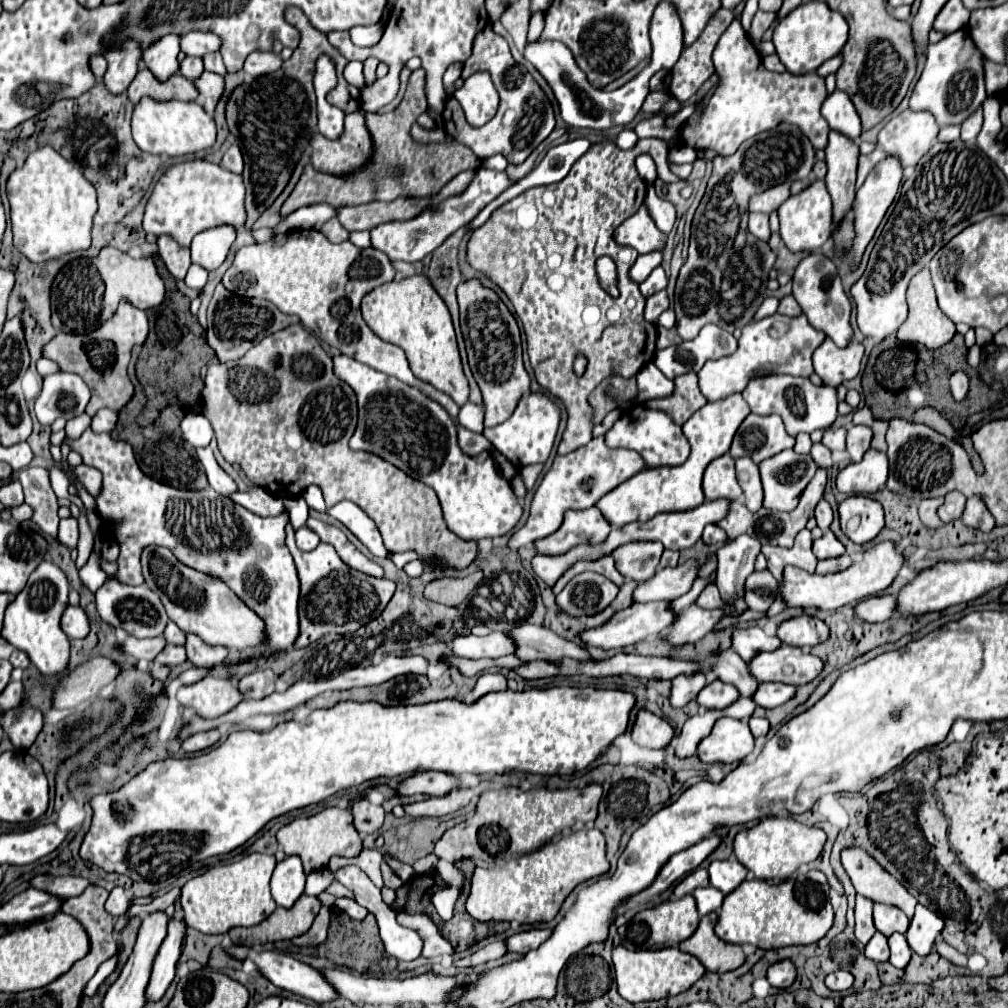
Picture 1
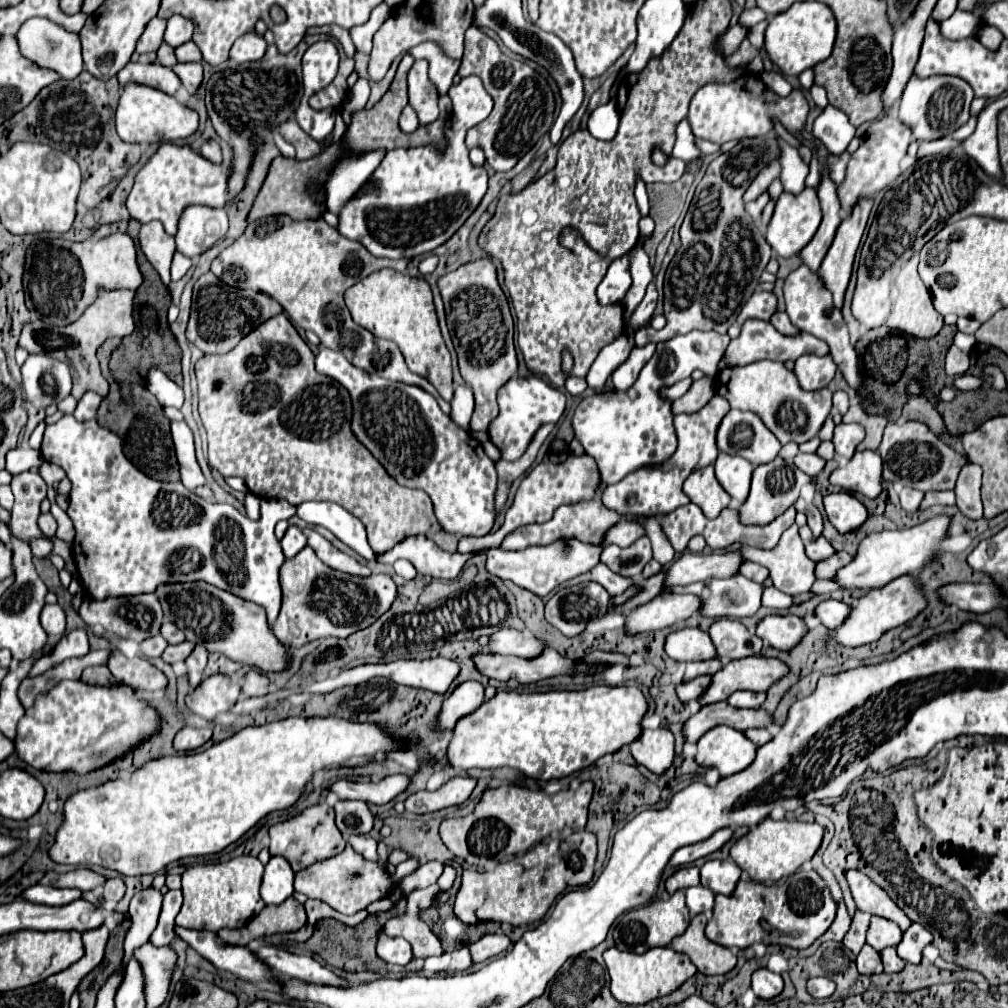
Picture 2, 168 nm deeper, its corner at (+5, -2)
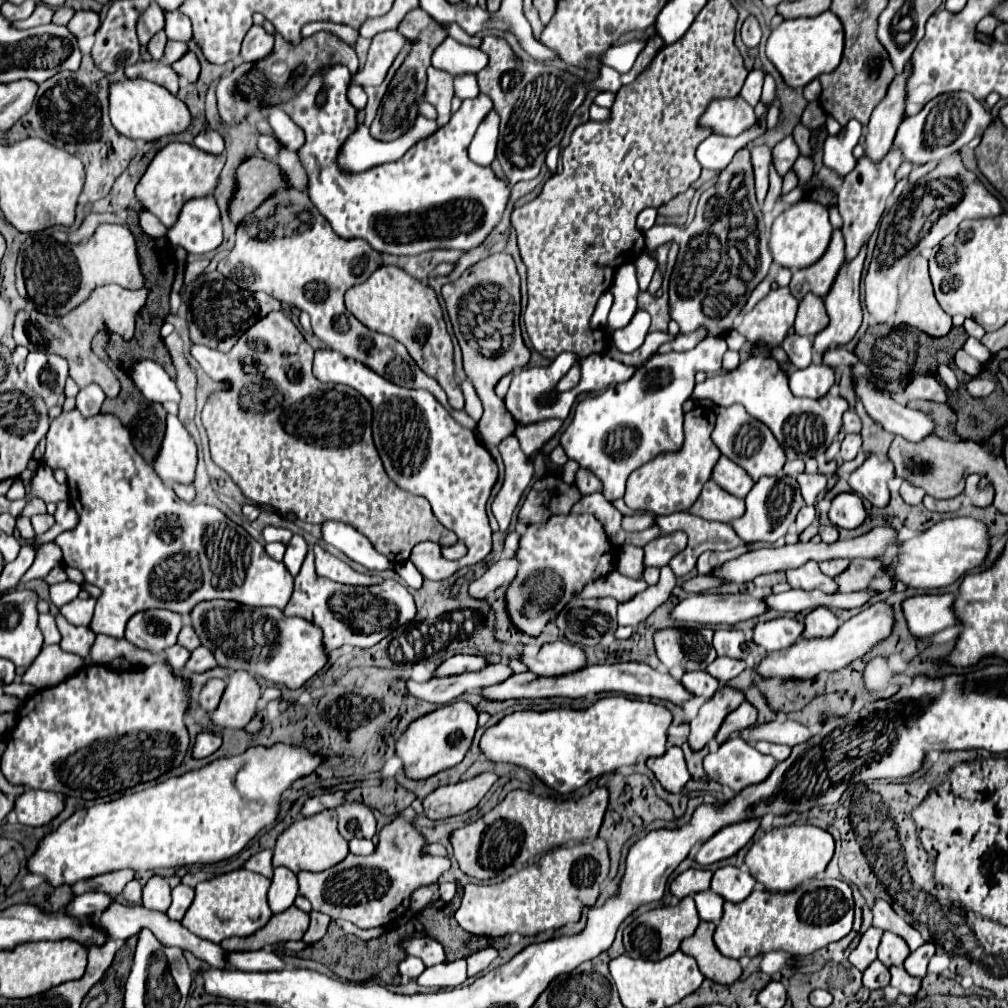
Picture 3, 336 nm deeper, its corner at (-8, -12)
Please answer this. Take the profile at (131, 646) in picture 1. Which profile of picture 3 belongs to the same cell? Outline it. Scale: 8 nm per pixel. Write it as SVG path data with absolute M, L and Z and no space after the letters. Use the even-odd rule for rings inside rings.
M179 645L169 647L169 649L165 651L165 655L167 655L169 665L175 667L175 669L183 669L183 667L185 667L185 661L189 659L189 651L187 651L185 647L179 647Z

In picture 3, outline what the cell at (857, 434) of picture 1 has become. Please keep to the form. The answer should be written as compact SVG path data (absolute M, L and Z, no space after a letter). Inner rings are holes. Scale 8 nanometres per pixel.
M857 433L857 435L847 435L847 437L843 439L843 443L841 443L841 453L839 453L839 457L841 457L843 461L853 461L853 459L857 457L857 453L861 451L861 445L863 445L863 439L861 439L859 433Z

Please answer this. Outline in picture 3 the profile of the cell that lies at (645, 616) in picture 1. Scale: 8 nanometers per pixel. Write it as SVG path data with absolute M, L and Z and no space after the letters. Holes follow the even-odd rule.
M689 595L671 611L673 621L691 621L701 625L735 625L739 621L763 613L763 603L757 597L745 595Z

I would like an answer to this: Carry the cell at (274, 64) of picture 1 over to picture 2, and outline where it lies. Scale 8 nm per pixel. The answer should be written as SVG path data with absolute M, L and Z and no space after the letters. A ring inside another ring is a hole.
M256 31L244 33L244 37L238 37L238 41L234 41L223 69L234 69L236 71L238 65L246 63L246 61L258 61L264 57L264 53L266 53L264 37L258 35Z

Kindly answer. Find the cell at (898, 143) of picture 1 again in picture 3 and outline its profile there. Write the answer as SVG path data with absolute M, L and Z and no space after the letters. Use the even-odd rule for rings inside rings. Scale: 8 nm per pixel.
M891 149L881 161L871 161L869 157L861 157L857 161L857 167L845 177L843 187L837 193L837 205L839 213L843 217L843 235L845 235L845 257L851 259L859 253L861 245L871 237L875 227L881 221L881 215L885 211L887 197L893 193L897 185L897 169L903 163L903 151Z

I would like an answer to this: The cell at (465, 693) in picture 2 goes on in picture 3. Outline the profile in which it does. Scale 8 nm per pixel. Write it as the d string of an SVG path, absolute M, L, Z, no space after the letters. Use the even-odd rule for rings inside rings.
M459 699L451 705L439 707L431 715L423 715L415 723L411 723L411 727L397 741L397 757L403 759L407 777L425 779L433 773L439 773L443 769L449 769L449 767L461 763L461 759L465 757L465 753L473 741L473 735L477 729L477 719L479 719L477 709L471 703Z

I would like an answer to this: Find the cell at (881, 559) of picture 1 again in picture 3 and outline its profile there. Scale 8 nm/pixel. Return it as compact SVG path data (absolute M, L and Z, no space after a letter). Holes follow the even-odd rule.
M969 517L943 519L927 531L915 535L909 541L897 545L897 565L893 567L893 579L913 589L939 589L955 583L963 573L979 567L989 551L987 527L981 521Z

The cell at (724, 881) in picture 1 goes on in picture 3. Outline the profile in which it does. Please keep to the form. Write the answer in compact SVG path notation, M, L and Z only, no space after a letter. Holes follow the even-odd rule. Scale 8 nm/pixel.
M731 865L719 867L711 879L711 891L715 891L717 895L721 895L725 901L731 903L745 901L751 895L753 885L755 879L747 869L731 867Z

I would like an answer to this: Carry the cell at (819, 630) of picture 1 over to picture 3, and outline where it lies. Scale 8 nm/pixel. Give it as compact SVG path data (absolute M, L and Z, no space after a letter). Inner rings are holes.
M779 617L779 619L767 621L767 623L757 623L753 639L765 651L775 653L775 651L783 651L783 649L795 645L795 641L801 639L803 629L805 629L803 623L789 619L789 617Z

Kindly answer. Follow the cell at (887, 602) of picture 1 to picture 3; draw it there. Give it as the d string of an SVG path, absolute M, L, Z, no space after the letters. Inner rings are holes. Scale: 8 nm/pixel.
M819 607L815 611L811 611L805 617L805 631L803 637L807 639L815 639L815 637L831 637L835 635L835 631L839 629L839 619L837 615L827 609L827 607Z

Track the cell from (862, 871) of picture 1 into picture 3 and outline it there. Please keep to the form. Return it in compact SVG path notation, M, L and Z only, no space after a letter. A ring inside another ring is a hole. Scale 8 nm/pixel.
M875 899L875 905L873 905L873 927L879 927L883 931L891 931L891 933L903 937L907 941L907 945L911 947L911 951L915 951L917 947L923 945L921 933L917 929L913 929L909 923L905 923L893 911L893 907L883 899Z

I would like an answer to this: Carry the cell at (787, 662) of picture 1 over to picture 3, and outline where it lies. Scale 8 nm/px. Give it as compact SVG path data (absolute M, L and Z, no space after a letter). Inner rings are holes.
M723 685L715 697L711 697L701 709L699 715L691 721L691 733L689 733L689 745L691 749L703 749L711 737L717 735L723 719L727 713L737 709L745 701L745 693L741 689Z

